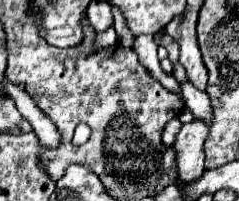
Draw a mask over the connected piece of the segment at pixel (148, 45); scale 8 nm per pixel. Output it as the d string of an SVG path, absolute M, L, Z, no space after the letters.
M140 35L135 38L133 49L138 55L140 63L157 79L161 81L169 91L181 95L179 83L173 75L167 75L161 71L159 67L159 59L157 59L157 41L153 39L153 35Z

